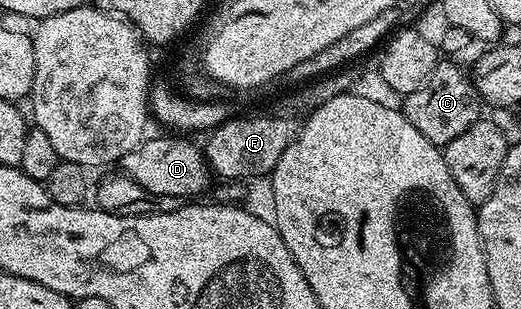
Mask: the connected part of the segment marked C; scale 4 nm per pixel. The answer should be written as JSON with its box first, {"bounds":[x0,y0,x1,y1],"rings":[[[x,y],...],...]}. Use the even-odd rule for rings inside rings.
{"bounds":[403,58,483,146],"rings":[[[445,58],[438,63],[437,69],[419,86],[419,90],[408,93],[404,97],[403,111],[407,122],[423,134],[432,144],[444,146],[451,142],[451,138],[459,138],[467,126],[471,126],[476,120],[482,119],[483,101],[477,94],[477,88],[473,84],[472,75],[465,72],[452,59]]]}

